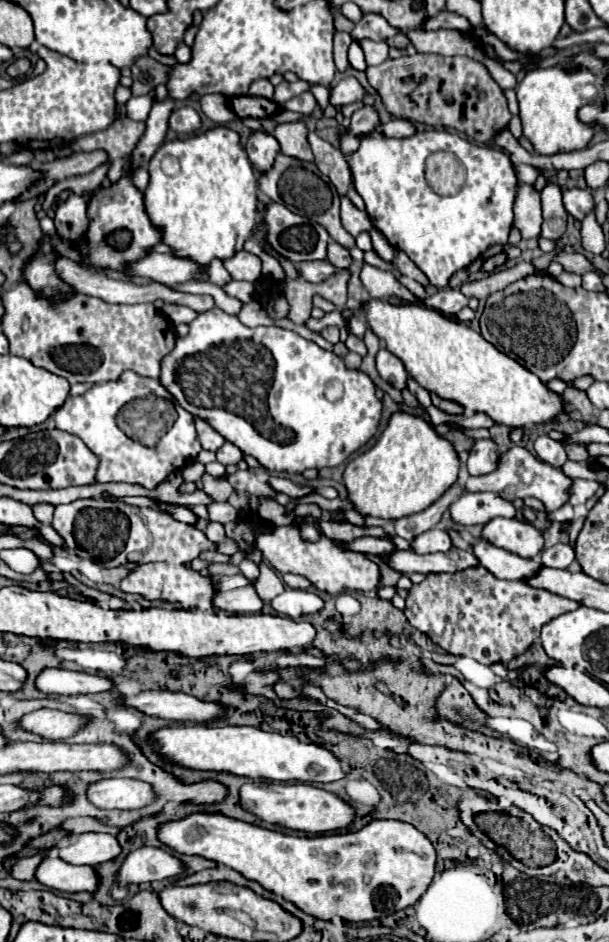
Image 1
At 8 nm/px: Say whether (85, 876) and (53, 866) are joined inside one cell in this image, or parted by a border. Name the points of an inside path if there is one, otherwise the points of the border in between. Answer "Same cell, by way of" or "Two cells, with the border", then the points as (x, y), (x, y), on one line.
Same cell, by way of (69, 872)

